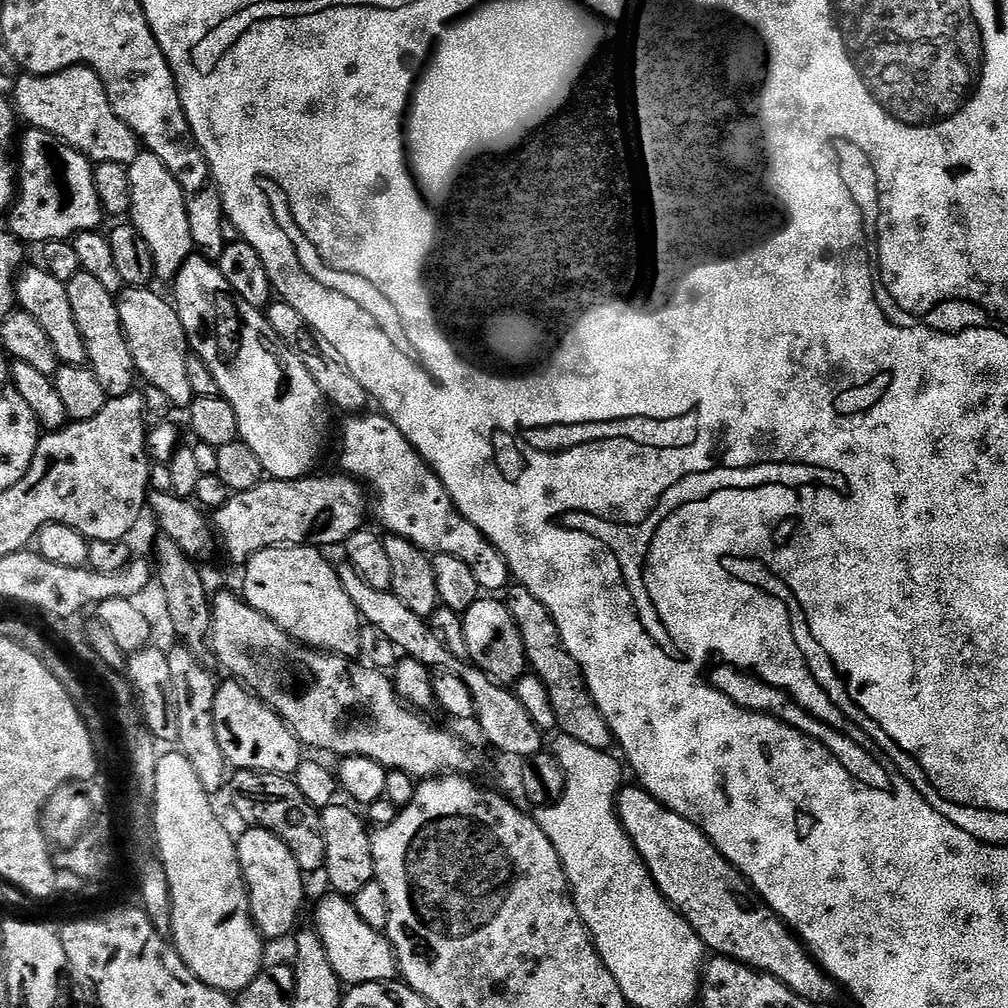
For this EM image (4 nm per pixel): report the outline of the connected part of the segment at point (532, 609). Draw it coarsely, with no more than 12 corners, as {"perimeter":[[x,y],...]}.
{"perimeter":[[519,586],[506,603],[557,729],[608,752],[610,726],[592,701],[546,606]]}

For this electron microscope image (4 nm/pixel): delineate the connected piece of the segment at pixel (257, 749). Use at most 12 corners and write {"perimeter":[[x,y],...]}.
{"perimeter":[[221,683],[218,746],[233,769],[291,777],[302,745],[248,689]]}

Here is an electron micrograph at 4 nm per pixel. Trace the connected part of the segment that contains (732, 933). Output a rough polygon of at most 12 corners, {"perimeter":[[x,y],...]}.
{"perimeter":[[643,787],[616,815],[705,949],[814,1006],[838,985],[701,828]]}

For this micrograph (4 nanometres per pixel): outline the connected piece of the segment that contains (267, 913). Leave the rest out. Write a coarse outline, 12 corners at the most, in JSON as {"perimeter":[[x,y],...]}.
{"perimeter":[[248,826],[236,853],[265,941],[297,927],[305,873],[282,838]]}

